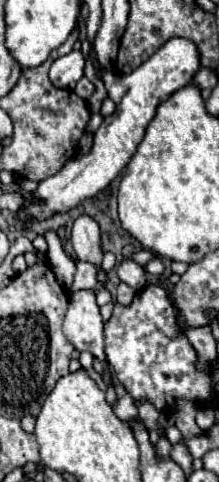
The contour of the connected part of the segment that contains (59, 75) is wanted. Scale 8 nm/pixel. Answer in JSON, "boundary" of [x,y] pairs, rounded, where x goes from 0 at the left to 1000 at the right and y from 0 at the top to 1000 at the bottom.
{"boundary":[[[329,106],[292,118],[265,118],[228,139],[228,168],[274,185],[338,185],[384,160],[384,131],[374,106]]]}

